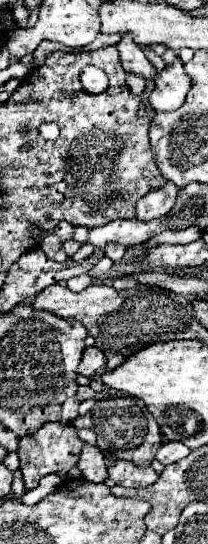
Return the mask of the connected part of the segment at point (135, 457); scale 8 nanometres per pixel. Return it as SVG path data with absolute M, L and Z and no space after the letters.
M131 396L95 402L89 414L73 420L73 426L93 430L97 434L97 448L101 452L109 452L119 460L129 460L135 466L149 466L155 460L155 454L163 442L163 434L159 432L159 426L149 412L137 412L133 416Z

